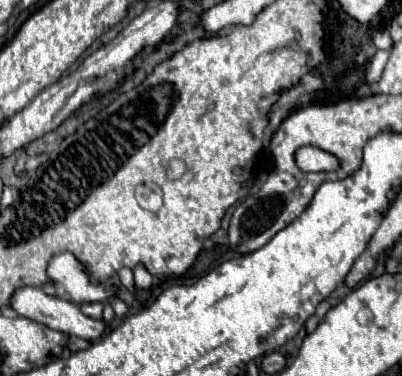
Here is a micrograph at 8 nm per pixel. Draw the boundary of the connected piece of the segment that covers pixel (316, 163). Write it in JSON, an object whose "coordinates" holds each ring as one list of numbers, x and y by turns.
{"coordinates":[[300,147,300,151,296,151,296,165,304,173,316,173,336,171,336,167,340,167,340,161,336,155,328,155,328,151,320,151,318,147]]}

